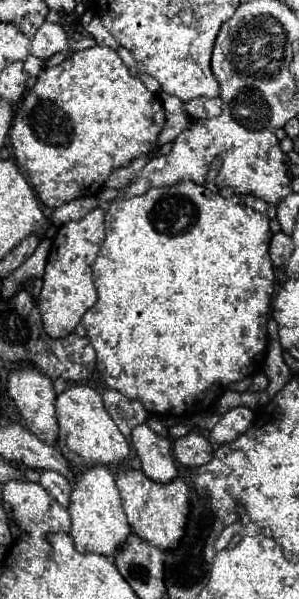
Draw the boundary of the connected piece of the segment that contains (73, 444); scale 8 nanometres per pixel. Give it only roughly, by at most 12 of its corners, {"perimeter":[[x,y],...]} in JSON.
{"perimeter":[[57,394],[59,448],[73,464],[120,467],[131,446],[101,394]]}

